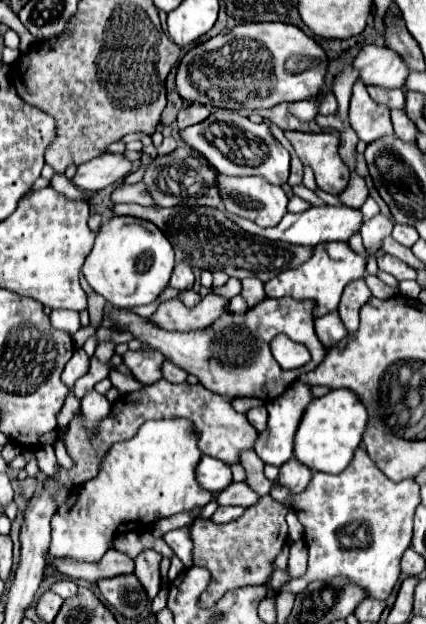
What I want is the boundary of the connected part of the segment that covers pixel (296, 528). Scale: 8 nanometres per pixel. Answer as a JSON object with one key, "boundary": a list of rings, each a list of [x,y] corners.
{"boundary":[[[292,512],[286,516],[286,520],[288,520],[288,526],[290,526],[290,530],[288,530],[288,540],[292,540],[292,542],[300,540],[300,538],[302,538],[302,534],[304,534],[302,524],[294,518],[294,514],[292,514]]]}

